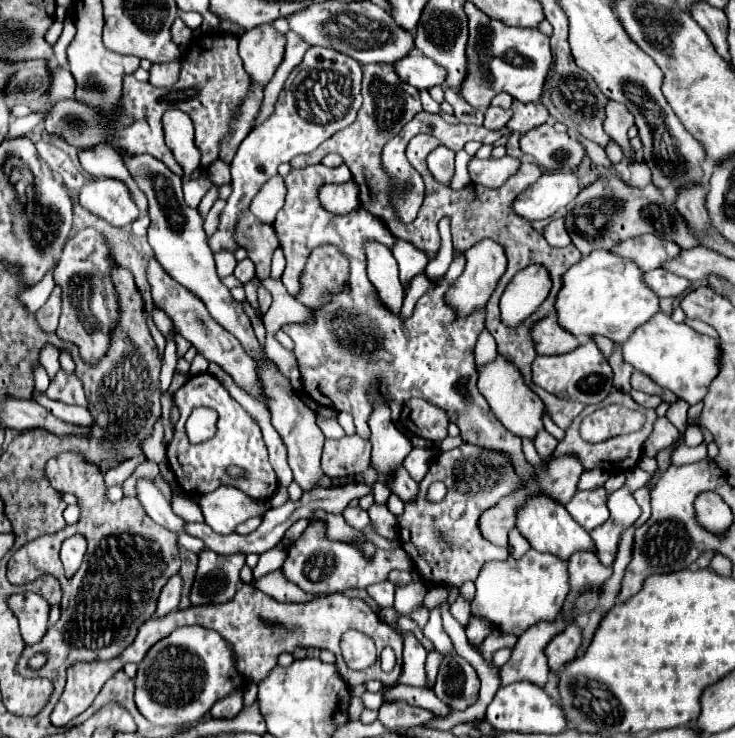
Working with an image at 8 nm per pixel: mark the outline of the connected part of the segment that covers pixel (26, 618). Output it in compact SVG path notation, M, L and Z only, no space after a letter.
M12 594L8 596L8 608L20 622L20 634L24 644L38 644L48 630L50 604L38 594Z

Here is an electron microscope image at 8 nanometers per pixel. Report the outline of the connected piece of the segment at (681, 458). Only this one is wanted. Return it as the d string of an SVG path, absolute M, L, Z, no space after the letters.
M702 443L697 447L688 447L681 444L671 456L671 465L681 466L684 464L694 463L707 458L707 444Z

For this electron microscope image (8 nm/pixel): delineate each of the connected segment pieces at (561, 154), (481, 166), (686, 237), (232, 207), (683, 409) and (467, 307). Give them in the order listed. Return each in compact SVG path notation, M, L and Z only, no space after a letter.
M548 124L522 134L520 150L536 158L546 170L572 170L584 158L584 146L572 140L566 132L558 132Z
M472 158L470 160L470 176L474 184L482 184L488 188L500 188L500 184L504 184L504 180L508 180L508 176L514 176L520 168L520 160L518 158L486 158L486 160L478 160Z
M612 176L606 180L596 180L594 184L586 186L580 196L568 204L566 208L566 230L572 238L572 244L588 256L598 248L610 250L622 240L654 234L664 240L676 242L680 248L688 250L700 246L698 234L688 226L688 222L678 214L674 206L662 206L662 192L654 184L646 188L634 188L620 178Z
M312 46L304 54L304 60L288 76L278 96L274 114L244 138L244 144L240 144L230 164L232 194L228 196L226 206L220 214L218 230L214 232L212 238L208 238L212 252L220 252L224 248L228 252L236 252L240 248L238 242L234 240L236 220L240 212L250 208L250 202L260 192L262 184L266 184L272 176L276 176L280 164L290 162L298 154L316 150L332 134L350 126L356 120L356 112L362 104L360 82L362 82L362 68L354 58L344 56L342 52L336 52L332 48L316 48L316 46Z
M676 400L676 402L668 408L668 412L666 412L666 418L678 428L680 434L686 430L686 412L688 412L688 408L690 408L690 406L688 406L684 400Z
M480 240L480 242L476 242L476 246L468 248L466 260L468 262L466 262L464 274L456 280L456 284L446 294L448 304L452 304L456 308L456 312L460 312L460 316L468 316L474 310L486 306L486 302L490 300L490 294L494 292L500 276L506 272L506 252L504 252L504 246L494 242L494 240Z

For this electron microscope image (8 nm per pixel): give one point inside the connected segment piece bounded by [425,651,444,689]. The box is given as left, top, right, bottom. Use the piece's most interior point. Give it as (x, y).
(434, 659)

